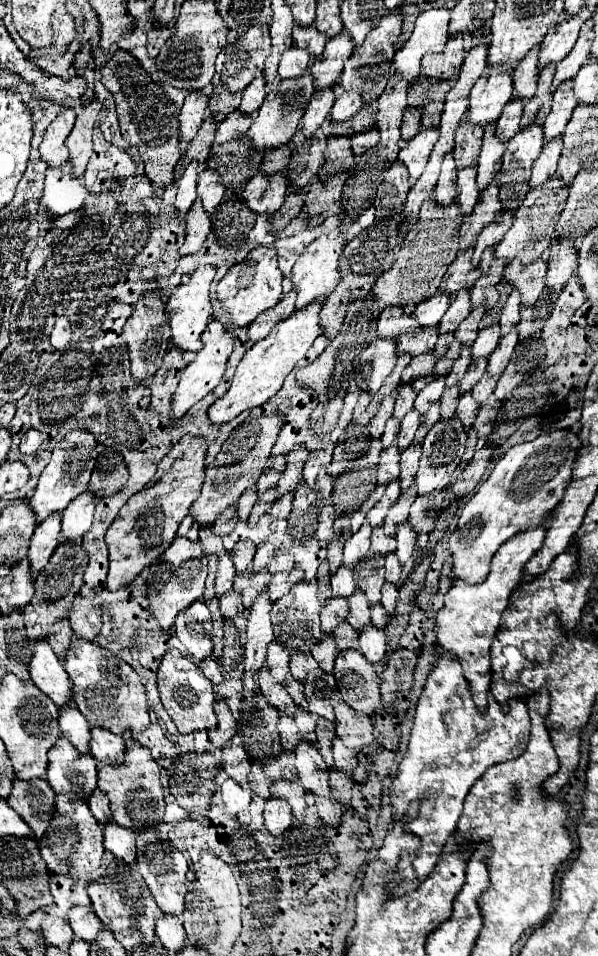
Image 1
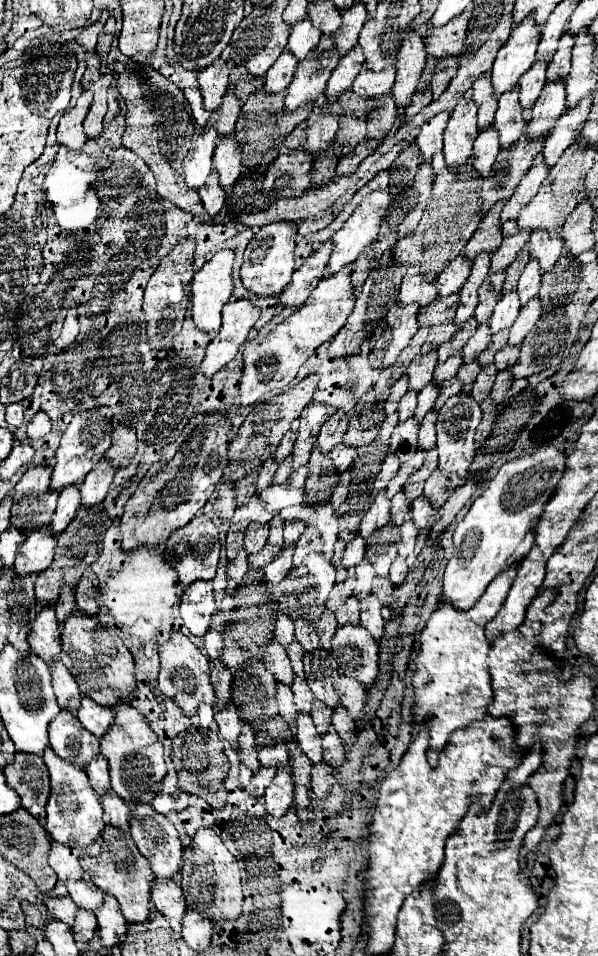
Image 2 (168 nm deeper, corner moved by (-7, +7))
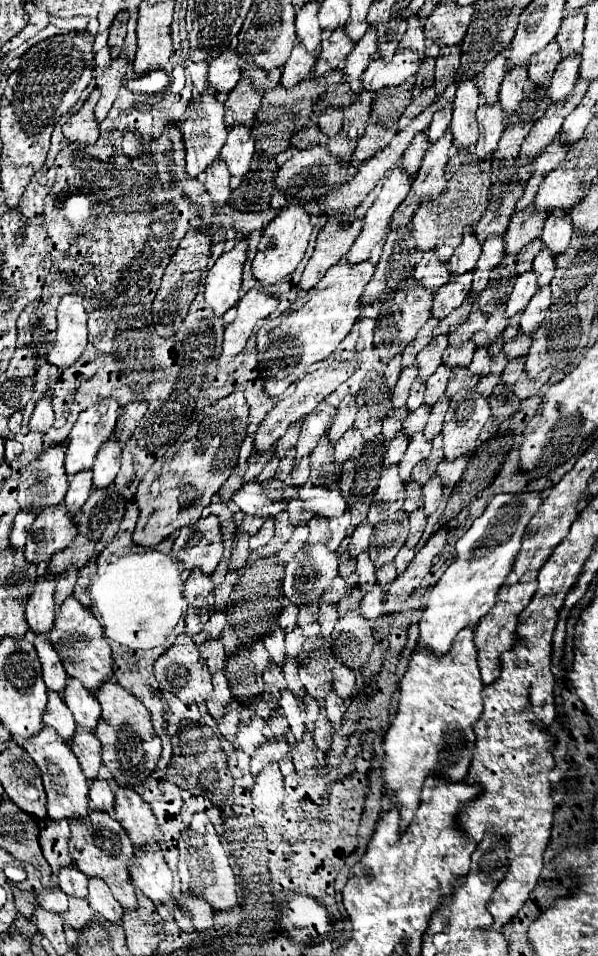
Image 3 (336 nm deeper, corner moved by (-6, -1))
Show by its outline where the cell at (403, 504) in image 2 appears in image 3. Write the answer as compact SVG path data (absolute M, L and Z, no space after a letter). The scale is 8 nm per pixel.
M409 480L405 484L405 504L403 504L403 512L405 514L411 514L415 510L419 510L419 506L423 504L423 494L421 494L421 486L413 480Z

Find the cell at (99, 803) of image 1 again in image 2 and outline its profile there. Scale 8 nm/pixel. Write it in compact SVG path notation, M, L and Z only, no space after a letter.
M96 756L86 764L86 774L90 778L90 784L98 796L110 790L110 776L108 776L108 762L104 756Z

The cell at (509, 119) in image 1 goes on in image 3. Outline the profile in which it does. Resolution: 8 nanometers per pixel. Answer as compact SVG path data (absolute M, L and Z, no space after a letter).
M555 42L547 44L545 50L531 56L531 64L527 66L527 70L529 70L529 80L533 82L533 86L539 86L539 82L549 80L553 76L555 66L557 66L559 60L561 60L559 46Z

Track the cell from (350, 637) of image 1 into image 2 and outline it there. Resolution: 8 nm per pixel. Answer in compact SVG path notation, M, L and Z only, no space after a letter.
M348 598L338 610L336 610L336 620L340 626L344 624L360 624L358 622L358 600Z

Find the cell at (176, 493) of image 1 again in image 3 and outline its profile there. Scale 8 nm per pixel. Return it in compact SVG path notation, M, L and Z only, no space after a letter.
M235 390L231 396L201 410L195 422L173 444L175 454L167 458L155 480L139 484L135 502L139 506L139 520L133 532L133 542L143 548L159 546L171 532L193 526L201 518L203 510L211 504L211 496L223 486L233 468L237 466L239 446L245 440L245 428L249 424L249 406L243 390Z

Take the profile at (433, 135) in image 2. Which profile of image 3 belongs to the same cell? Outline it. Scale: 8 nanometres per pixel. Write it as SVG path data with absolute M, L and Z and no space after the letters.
M443 108L443 110L435 112L435 116L431 120L431 126L427 130L429 144L435 144L445 134L445 130L449 128L449 122L451 122L451 108Z

